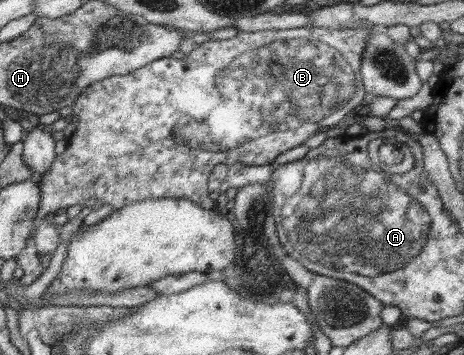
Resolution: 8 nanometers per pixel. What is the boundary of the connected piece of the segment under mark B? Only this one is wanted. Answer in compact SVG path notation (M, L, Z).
M294 27L292 29L265 29L264 31L239 31L236 36L226 40L208 40L200 44L184 58L177 59L171 56L147 63L144 67L127 73L126 75L112 75L106 79L91 83L85 87L74 100L72 114L74 124L69 127L67 138L68 146L64 153L56 155L54 163L42 175L39 189L41 192L40 209L33 219L33 229L46 218L58 213L59 209L75 205L84 205L87 200L96 197L104 205L111 205L113 211L122 209L130 203L146 201L146 199L188 199L204 209L216 209L216 202L210 198L207 191L207 179L212 168L224 163L227 166L234 163L244 163L250 166L272 164L283 152L306 143L306 139L324 129L338 126L340 121L357 105L363 103L369 96L363 88L361 80L361 55L373 28L352 27L346 29L328 29L323 27Z

